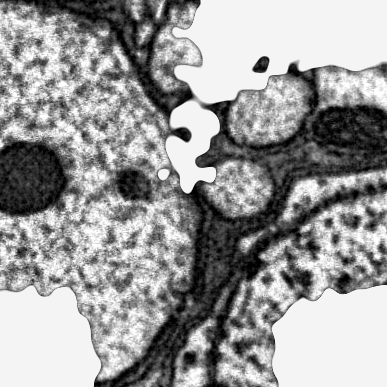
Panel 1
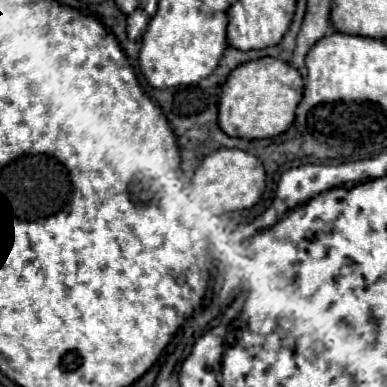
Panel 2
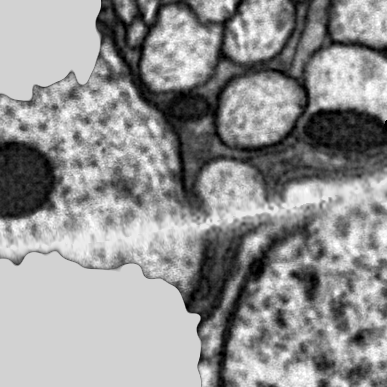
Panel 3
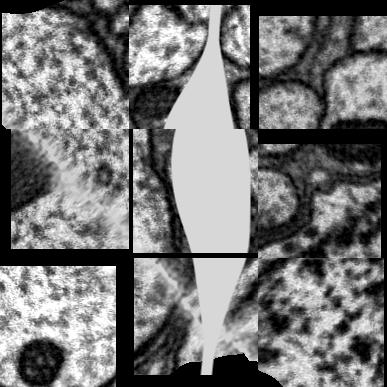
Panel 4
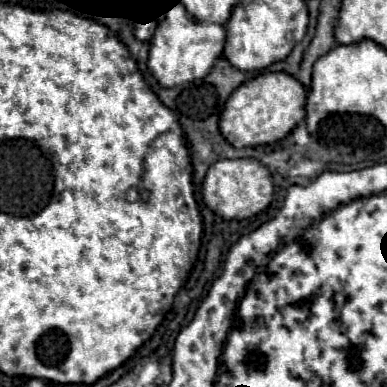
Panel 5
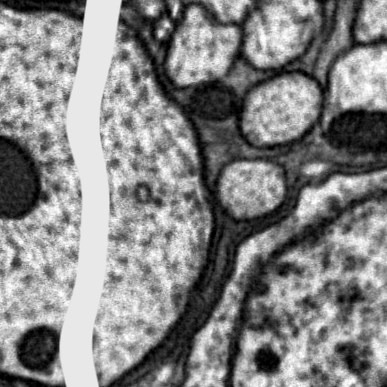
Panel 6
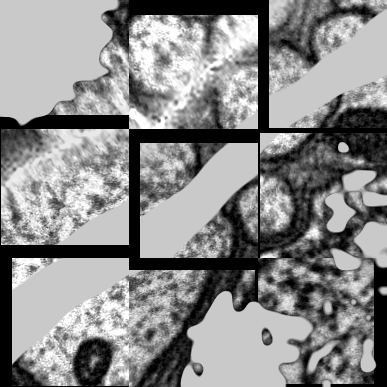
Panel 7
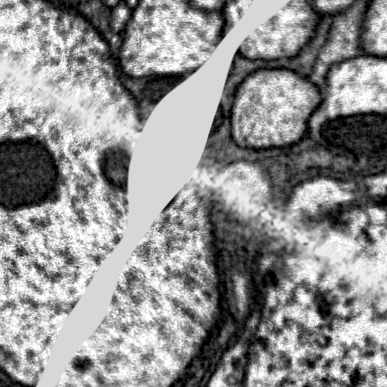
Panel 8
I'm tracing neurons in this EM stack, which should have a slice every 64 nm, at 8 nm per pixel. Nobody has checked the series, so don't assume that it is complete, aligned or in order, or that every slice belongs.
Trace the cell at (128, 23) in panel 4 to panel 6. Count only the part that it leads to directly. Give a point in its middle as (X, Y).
(164, 27)

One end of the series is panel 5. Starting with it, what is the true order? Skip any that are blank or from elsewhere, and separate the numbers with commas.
5, 6, 4, 7, 3, 1, 2, 8

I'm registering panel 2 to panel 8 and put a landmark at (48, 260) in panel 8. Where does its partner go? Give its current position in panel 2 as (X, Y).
(58, 271)

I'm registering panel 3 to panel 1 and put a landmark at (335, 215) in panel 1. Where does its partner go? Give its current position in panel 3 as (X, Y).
(343, 210)

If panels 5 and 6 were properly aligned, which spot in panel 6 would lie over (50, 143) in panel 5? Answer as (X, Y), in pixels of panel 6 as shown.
(27, 143)

